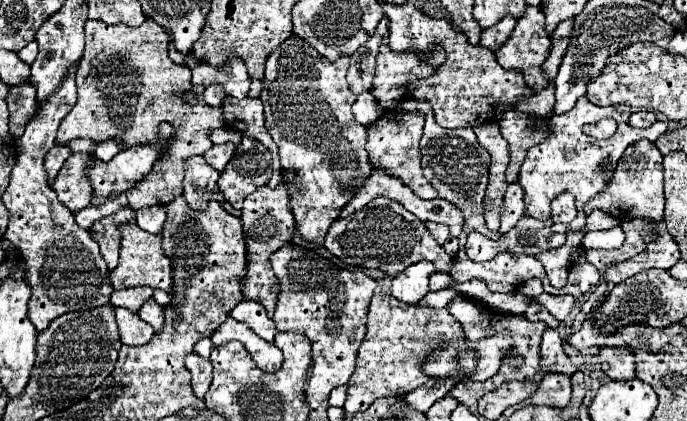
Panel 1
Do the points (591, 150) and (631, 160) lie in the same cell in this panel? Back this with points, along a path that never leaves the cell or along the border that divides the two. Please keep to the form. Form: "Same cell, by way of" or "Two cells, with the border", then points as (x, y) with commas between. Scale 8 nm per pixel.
Two cells, with the border (585, 205), (595, 195), (603, 193), (605, 187), (610, 183), (612, 174), (624, 150), (630, 144), (643, 139), (656, 143)

